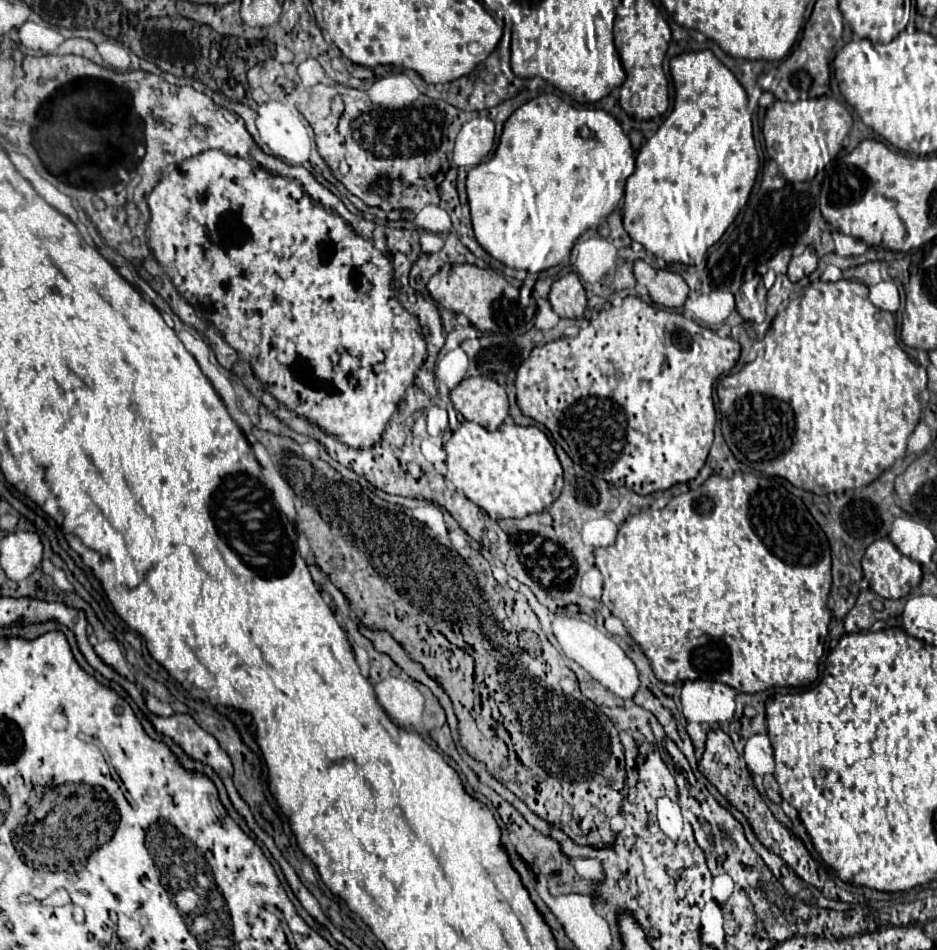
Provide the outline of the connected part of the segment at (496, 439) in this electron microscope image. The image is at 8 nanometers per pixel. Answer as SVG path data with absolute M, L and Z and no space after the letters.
M461 422L445 444L449 478L459 492L483 508L489 518L525 518L545 510L563 488L563 468L545 432L535 426L501 424L495 432L475 422Z

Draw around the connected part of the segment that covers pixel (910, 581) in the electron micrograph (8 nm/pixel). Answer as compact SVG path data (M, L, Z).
M889 538L873 542L861 566L871 590L883 598L903 598L921 582L921 564L903 556Z

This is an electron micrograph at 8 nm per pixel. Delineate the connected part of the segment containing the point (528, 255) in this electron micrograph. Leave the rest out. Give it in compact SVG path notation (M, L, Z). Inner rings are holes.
M541 94L533 100L529 100L527 104L523 104L519 110L515 110L503 128L499 146L495 150L495 156L475 168L469 170L467 174L467 198L469 198L469 208L471 208L471 222L473 222L473 232L477 242L483 246L485 252L489 252L495 260L503 262L509 268L517 268L517 270L527 270L527 272L543 272L551 266L561 264L563 260L569 258L571 246L575 244L575 240L587 232L589 228L597 228L619 204L619 200L623 198L623 188L625 188L625 180L633 174L635 170L635 156L629 144L629 138L623 134L619 122L603 112L603 110L577 110L573 106L569 106L567 102L563 102L559 96L555 94Z

